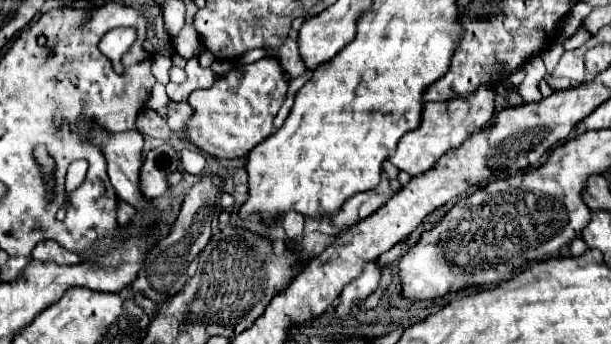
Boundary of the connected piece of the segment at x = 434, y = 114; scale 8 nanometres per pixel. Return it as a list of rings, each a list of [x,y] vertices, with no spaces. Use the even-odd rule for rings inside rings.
[[[480,86],[476,92],[468,94],[466,98],[450,98],[446,102],[428,102],[422,108],[422,124],[420,128],[404,134],[398,142],[398,148],[394,156],[390,156],[390,162],[408,172],[410,176],[418,176],[426,170],[430,170],[442,154],[446,154],[450,148],[460,146],[468,134],[474,134],[476,130],[482,130],[494,116],[494,96],[496,92],[490,86]]]

